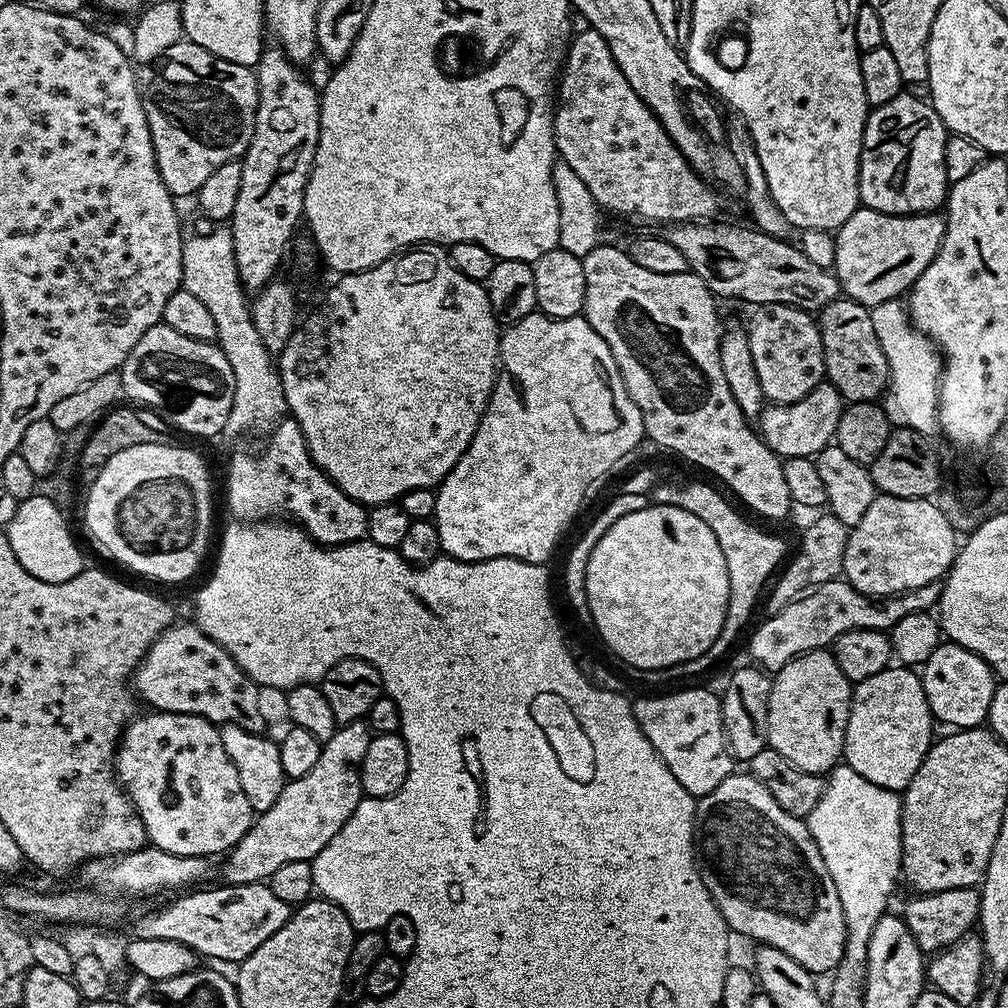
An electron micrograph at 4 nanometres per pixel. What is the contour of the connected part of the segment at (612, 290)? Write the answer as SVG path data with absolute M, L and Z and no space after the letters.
M605 242L598 243L596 248L583 256L583 261L584 273L586 274L586 298L584 299L582 315L585 320L590 322L590 326L594 326L594 330L603 338L606 346L610 346L610 354L614 354L614 362L622 374L622 382L626 386L628 397L636 403L642 414L647 439L649 441L652 439L658 447L669 448L670 451L677 452L682 459L689 460L690 463L697 464L698 467L705 468L708 472L713 472L721 480L719 483L745 509L753 508L758 515L765 516L768 520L780 520L788 511L793 511L794 505L790 498L790 489L786 486L786 474L784 473L781 457L766 447L753 425L752 428L748 425L751 424L749 417L744 416L738 402L734 402L734 394L730 394L730 386L726 383L726 374L722 374L722 362L720 361L722 327L720 328L720 316L716 313L718 300L717 297L712 295L712 292L706 286L706 282L702 282L702 278L698 278L690 270L678 274L654 274L654 270L645 270L643 266L638 266L638 262L634 262L634 258L630 258L623 247L615 248L614 245L605 244Z

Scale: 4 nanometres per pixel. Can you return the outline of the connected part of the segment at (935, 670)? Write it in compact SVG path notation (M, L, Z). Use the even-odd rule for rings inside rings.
M941 642L922 666L926 702L933 717L952 730L979 728L987 721L990 702L998 680L992 668L978 654L960 644Z

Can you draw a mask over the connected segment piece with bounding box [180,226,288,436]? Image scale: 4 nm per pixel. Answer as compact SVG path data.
M216 226L207 232L189 235L182 246L182 288L194 294L203 303L216 326L215 343L226 354L226 362L234 370L234 402L228 415L227 431L240 436L255 428L268 430L274 422L285 419L288 403L282 390L280 373L273 353L258 338L254 330L252 309L246 289L240 283L234 258L234 238L231 227Z

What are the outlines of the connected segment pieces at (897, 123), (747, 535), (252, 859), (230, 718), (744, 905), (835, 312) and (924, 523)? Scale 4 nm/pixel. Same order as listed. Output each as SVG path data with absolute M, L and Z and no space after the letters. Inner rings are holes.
M901 91L899 96L890 98L890 102L869 111L860 155L861 205L895 216L937 211L947 201L950 187L946 178L946 142L950 133L927 99L919 100L908 92L911 91Z
M716 487L713 492L708 492L708 522L706 526L710 526L710 530L714 530L714 538L718 538L718 542L722 546L722 554L726 558L726 574L730 578L728 613L724 619L725 625L728 626L744 624L751 618L756 603L759 600L761 603L766 585L786 560L783 538L775 536L772 532L763 532L758 525L751 524L743 514L745 515L719 487Z
M364 720L337 727L333 736L323 741L314 770L297 780L288 780L274 806L259 813L248 833L223 857L223 883L262 884L286 862L312 861L360 805L360 767L373 735Z
M173 624L152 643L150 650L136 667L134 673L134 692L155 711L170 713L192 713L205 717L217 726L225 724L236 725L248 733L263 735L267 726L258 707L259 685L234 662L232 656L220 644L210 639L201 629L194 625Z
M750 774L743 775L726 777L710 790L710 794L696 800L694 851L702 882L733 933L752 935L757 945L769 944L782 950L782 954L790 954L790 958L808 972L831 973L841 967L844 944L849 943L844 907L838 898L834 878L830 878L830 870L826 870L826 862L807 823L799 816L786 814L762 782Z
M841 298L828 303L816 321L822 338L827 381L834 385L847 403L879 399L887 389L889 364L882 346L878 344L873 313L856 300Z
M877 494L866 514L862 514L862 522L851 525L844 551L843 579L862 595L885 598L914 591L947 576L958 551L958 533L950 526L947 511L932 503L936 502Z

